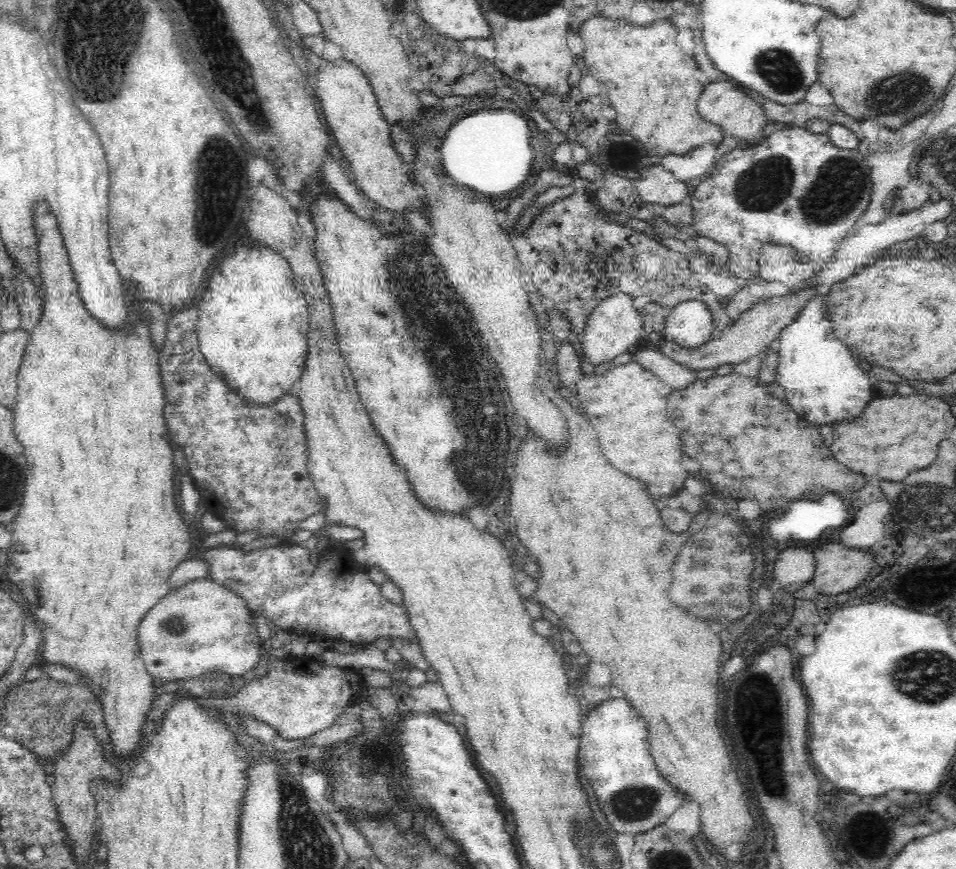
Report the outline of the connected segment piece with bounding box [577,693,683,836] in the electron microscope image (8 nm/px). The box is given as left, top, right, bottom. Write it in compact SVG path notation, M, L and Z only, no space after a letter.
M617 693L608 700L595 704L594 708L581 721L581 739L577 758L582 766L580 774L592 786L600 810L606 816L610 828L620 834L628 833L635 836L658 828L674 814L676 808L683 806L680 798L676 798L676 792L662 779L651 756L647 735L648 729L644 718L640 718L636 709L632 708L626 699Z

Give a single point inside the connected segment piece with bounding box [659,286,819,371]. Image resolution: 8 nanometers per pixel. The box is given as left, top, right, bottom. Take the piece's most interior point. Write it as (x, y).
(751, 334)

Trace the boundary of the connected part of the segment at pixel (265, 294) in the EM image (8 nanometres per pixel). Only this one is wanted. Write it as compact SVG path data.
M257 244L256 246L236 246L232 256L222 258L214 270L210 272L210 276L206 280L206 293L199 297L195 303L199 320L197 323L197 334L200 352L206 357L206 361L210 363L212 369L220 374L224 381L230 385L236 392L240 390L240 394L244 394L245 398L251 400L251 404L272 404L272 400L278 400L282 394L288 394L293 388L296 381L299 380L303 371L303 366L306 364L308 348L306 348L306 340L308 340L310 316L308 314L307 303L305 302L302 292L296 290L295 275L288 263L288 259L284 258L283 254L276 249L270 249L266 245Z

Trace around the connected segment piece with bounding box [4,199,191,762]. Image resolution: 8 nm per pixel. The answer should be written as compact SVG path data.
M46 199L33 202L29 208L33 208L33 236L36 237L38 252L38 271L42 281L42 305L40 320L36 322L34 330L29 332L23 357L16 377L16 406L13 408L12 432L18 444L22 445L28 462L26 482L24 482L24 498L16 520L8 526L12 532L12 545L7 551L7 561L4 568L8 578L16 584L26 598L34 617L38 619L38 625L46 631L45 644L42 646L42 666L62 664L76 669L76 674L86 676L86 684L102 706L103 720L109 733L109 741L106 743L109 751L114 756L120 757L125 762L134 756L145 743L141 736L141 727L148 720L153 700L157 697L156 687L153 685L153 677L145 667L141 657L137 628L141 618L152 608L156 602L160 602L169 594L167 585L168 576L190 551L191 540L188 526L184 523L174 500L174 452L166 438L167 424L163 415L166 405L166 394L162 386L160 370L160 353L156 352L152 336L150 336L149 313L140 309L137 303L128 303L128 322L124 328L109 328L100 320L97 320L84 305L79 294L79 283L73 274L70 259L56 221L56 215L52 213Z

